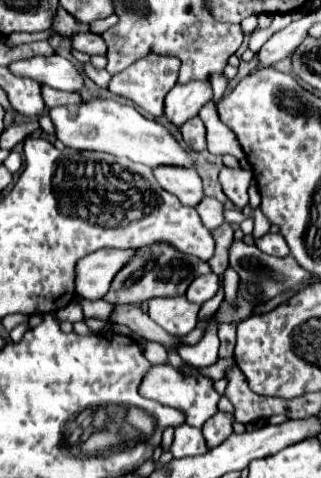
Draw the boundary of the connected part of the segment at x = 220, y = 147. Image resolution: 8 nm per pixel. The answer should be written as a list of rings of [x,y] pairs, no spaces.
[[[207,102],[201,112],[199,118],[203,120],[205,128],[207,128],[207,150],[215,156],[225,156],[231,154],[237,160],[243,160],[245,154],[241,150],[241,144],[237,142],[237,136],[233,134],[233,130],[229,130],[217,114],[217,108],[213,102]]]

